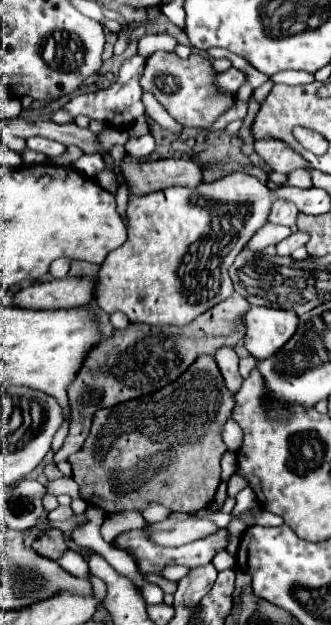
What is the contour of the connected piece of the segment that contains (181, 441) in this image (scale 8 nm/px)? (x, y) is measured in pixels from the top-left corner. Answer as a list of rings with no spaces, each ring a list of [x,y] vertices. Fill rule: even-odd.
[[[202,355],[178,381],[156,391],[154,395],[120,403],[110,409],[100,409],[94,415],[92,431],[84,447],[68,459],[68,463],[72,465],[74,481],[80,485],[80,491],[84,487],[82,499],[90,505],[98,505],[106,511],[106,515],[130,509],[142,511],[152,501],[162,503],[178,513],[190,513],[194,509],[210,507],[216,487],[220,485],[220,459],[226,453],[226,445],[220,433],[224,421],[232,413],[232,407],[234,395],[226,389],[216,361],[210,355]],[[174,469],[188,469],[190,481],[176,481],[174,477],[178,473]]]

